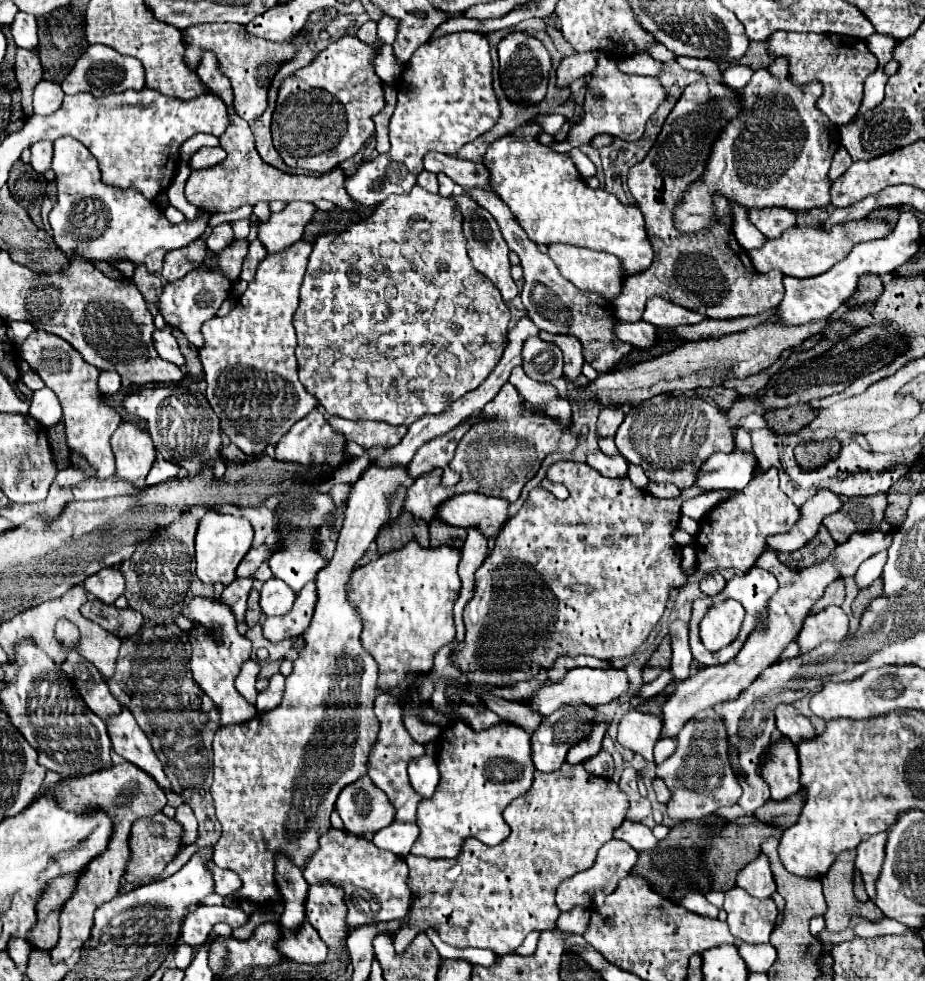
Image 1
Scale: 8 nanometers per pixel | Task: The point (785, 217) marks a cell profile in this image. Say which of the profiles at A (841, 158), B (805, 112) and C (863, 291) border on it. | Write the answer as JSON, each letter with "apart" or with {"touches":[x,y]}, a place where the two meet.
{"A":"apart","B":{"touches":[773,206]},"C":"apart"}

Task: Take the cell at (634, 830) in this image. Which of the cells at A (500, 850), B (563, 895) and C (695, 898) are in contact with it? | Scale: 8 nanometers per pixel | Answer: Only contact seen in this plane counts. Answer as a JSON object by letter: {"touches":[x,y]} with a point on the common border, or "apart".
{"A":{"touches":[614,828]},"B":{"touches":[627,844]},"C":"apart"}

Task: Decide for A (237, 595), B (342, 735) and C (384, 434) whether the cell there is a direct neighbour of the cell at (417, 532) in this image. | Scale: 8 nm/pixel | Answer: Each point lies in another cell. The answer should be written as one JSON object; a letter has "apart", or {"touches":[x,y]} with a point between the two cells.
{"A":"apart","B":{"touches":[380,531]},"C":"apart"}

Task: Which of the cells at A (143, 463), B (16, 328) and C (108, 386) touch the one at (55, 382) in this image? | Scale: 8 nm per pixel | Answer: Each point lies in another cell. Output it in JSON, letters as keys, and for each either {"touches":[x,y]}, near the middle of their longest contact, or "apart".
{"A":{"touches":[112,448]},"B":{"touches":[25,337]},"C":{"touches":[98,386]}}

